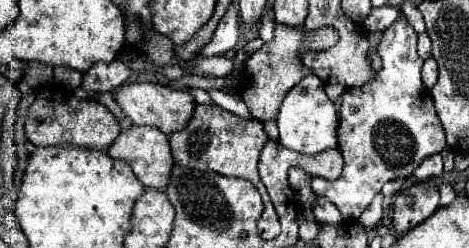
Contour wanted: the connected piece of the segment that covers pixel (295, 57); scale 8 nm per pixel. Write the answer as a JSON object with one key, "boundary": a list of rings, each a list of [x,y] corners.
{"boundary":[[[277,24],[273,40],[265,42],[255,54],[251,54],[251,58],[245,62],[245,68],[243,68],[243,80],[239,82],[239,96],[247,104],[249,112],[261,122],[275,120],[287,90],[291,90],[305,76],[313,74],[311,68],[307,68],[303,64],[301,50],[305,50],[305,48],[329,50],[337,42],[339,42],[339,34],[331,26],[319,28],[319,30],[313,30],[313,32],[305,32],[305,30],[285,26],[285,24]]]}

